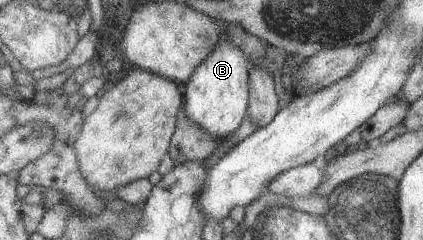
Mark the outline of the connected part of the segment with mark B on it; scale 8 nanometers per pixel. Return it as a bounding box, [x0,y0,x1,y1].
[182,39,248,140]

